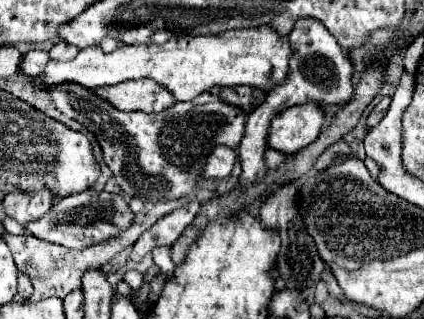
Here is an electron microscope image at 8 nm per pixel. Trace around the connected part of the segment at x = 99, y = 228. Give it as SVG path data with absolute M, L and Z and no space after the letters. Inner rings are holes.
M87 189L77 195L59 199L51 207L51 211L45 213L41 219L27 223L25 231L47 243L57 243L57 245L63 245L69 249L85 249L89 245L107 241L113 235L119 235L121 231L125 231L131 225L131 221L133 221L133 213L121 195L113 195L113 193L105 193L105 191L97 193L97 191Z

